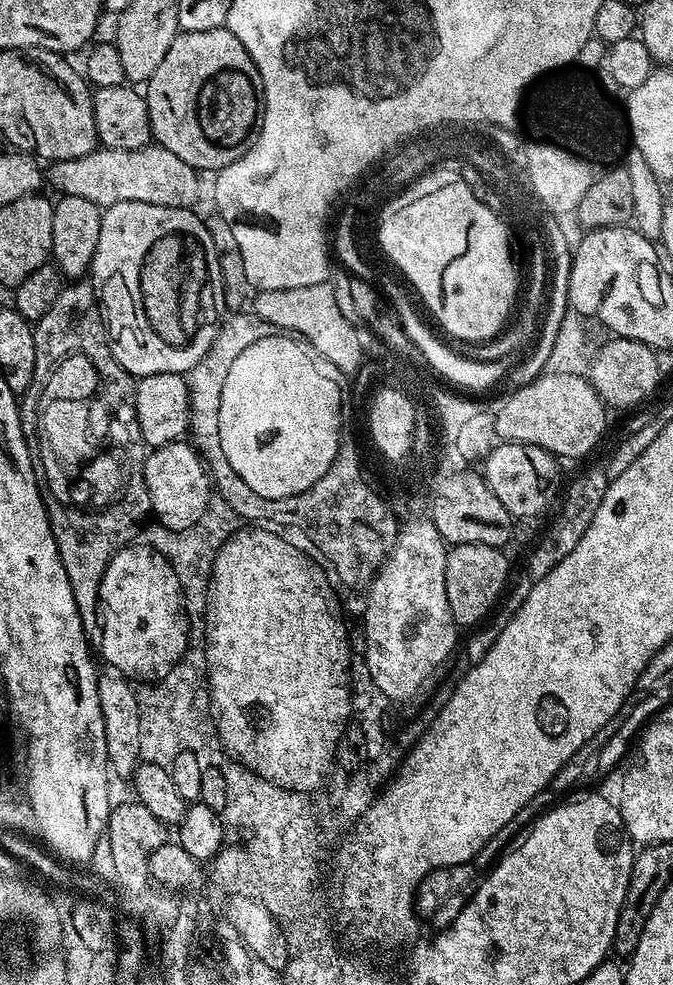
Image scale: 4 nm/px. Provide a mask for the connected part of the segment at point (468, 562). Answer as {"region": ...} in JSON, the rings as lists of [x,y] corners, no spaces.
{"region":[[[454,544],[449,547],[446,558],[446,602],[450,602],[450,614],[457,625],[479,625],[501,603],[505,595],[504,587],[508,584],[508,560],[504,554],[499,548],[481,544]]]}

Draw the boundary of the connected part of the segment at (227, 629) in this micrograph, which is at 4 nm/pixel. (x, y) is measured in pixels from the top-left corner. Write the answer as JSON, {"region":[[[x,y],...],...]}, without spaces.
{"region":[[[240,526],[228,537],[214,558],[204,612],[208,698],[214,700],[214,714],[220,716],[220,733],[224,744],[228,744],[230,754],[235,754],[238,762],[252,764],[255,772],[261,772],[262,778],[276,780],[276,784],[284,784],[287,788],[313,788],[316,780],[324,776],[328,760],[332,760],[332,744],[336,744],[336,736],[340,736],[340,724],[344,724],[344,716],[353,716],[353,709],[348,706],[346,682],[354,664],[354,653],[344,652],[344,639],[350,636],[350,628],[344,625],[344,612],[340,609],[340,600],[336,597],[335,590],[332,589],[333,581],[329,573],[324,573],[298,545],[291,544],[286,537],[279,536],[276,532],[279,531],[268,526]]]}

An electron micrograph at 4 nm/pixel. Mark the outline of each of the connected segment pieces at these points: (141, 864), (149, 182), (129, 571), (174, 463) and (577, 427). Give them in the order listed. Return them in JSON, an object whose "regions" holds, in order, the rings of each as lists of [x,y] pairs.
{"regions":[[[[138,802],[132,804],[117,803],[112,812],[108,815],[108,827],[106,829],[106,843],[110,851],[115,852],[116,867],[119,869],[120,880],[126,894],[123,895],[119,907],[136,914],[142,910],[148,897],[147,882],[150,879],[150,856],[163,844],[170,840],[169,829],[146,806]]],[[[149,146],[138,150],[118,150],[117,148],[96,147],[90,154],[73,160],[58,160],[51,165],[52,184],[57,193],[78,198],[90,198],[90,202],[100,205],[101,209],[109,208],[118,202],[146,202],[154,206],[191,209],[196,195],[200,192],[200,180],[197,169],[192,168],[178,154],[159,146]]],[[[133,542],[122,549],[106,566],[106,574],[100,583],[99,611],[102,613],[102,638],[98,645],[100,656],[109,664],[113,673],[129,681],[155,682],[166,678],[175,663],[184,657],[188,648],[188,616],[185,612],[179,578],[163,554],[146,545]]],[[[187,439],[151,449],[144,458],[144,477],[150,490],[152,516],[170,530],[186,530],[194,526],[205,513],[208,500],[214,495],[214,485],[207,467]]],[[[541,374],[534,382],[526,386],[509,391],[509,396],[500,404],[500,409],[495,409],[495,435],[504,442],[517,444],[533,444],[542,450],[551,452],[553,456],[574,456],[583,458],[596,443],[604,436],[604,427],[608,424],[609,409],[604,399],[596,393],[592,381],[587,375]]]]}

